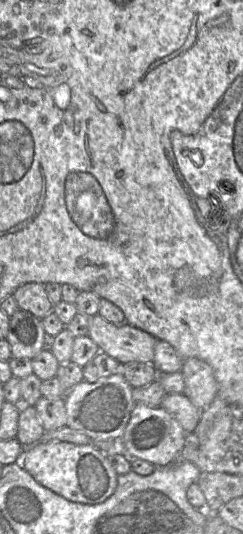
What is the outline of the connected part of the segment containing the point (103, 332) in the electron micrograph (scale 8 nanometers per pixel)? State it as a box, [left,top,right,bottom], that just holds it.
[88,314,158,364]

